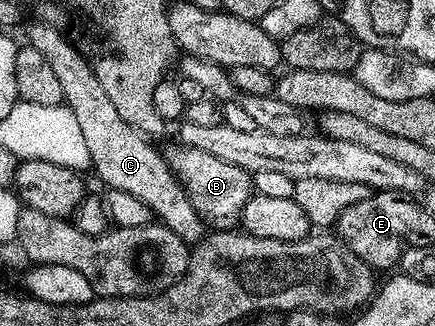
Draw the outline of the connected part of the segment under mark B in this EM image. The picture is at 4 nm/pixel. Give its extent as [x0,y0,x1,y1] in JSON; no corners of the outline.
[165,144,253,231]

